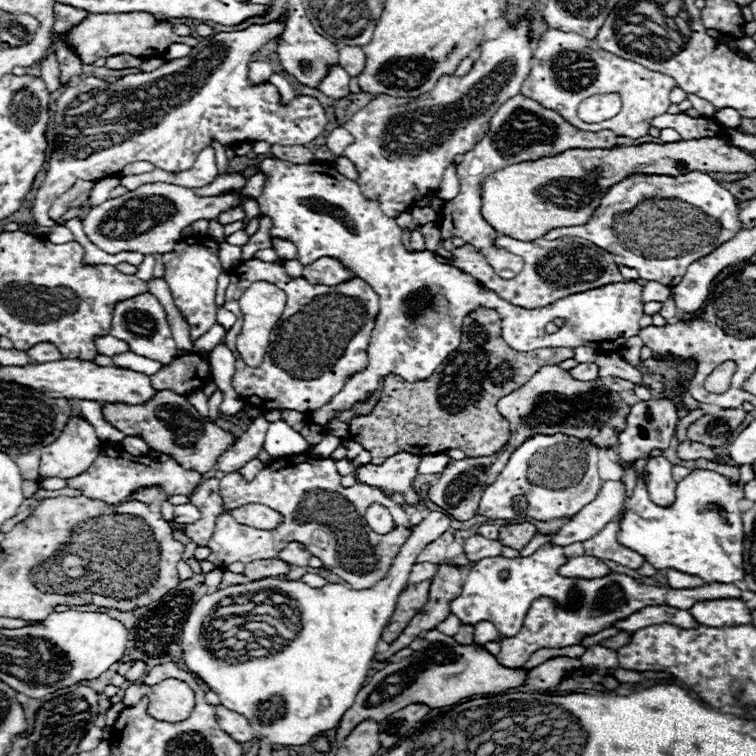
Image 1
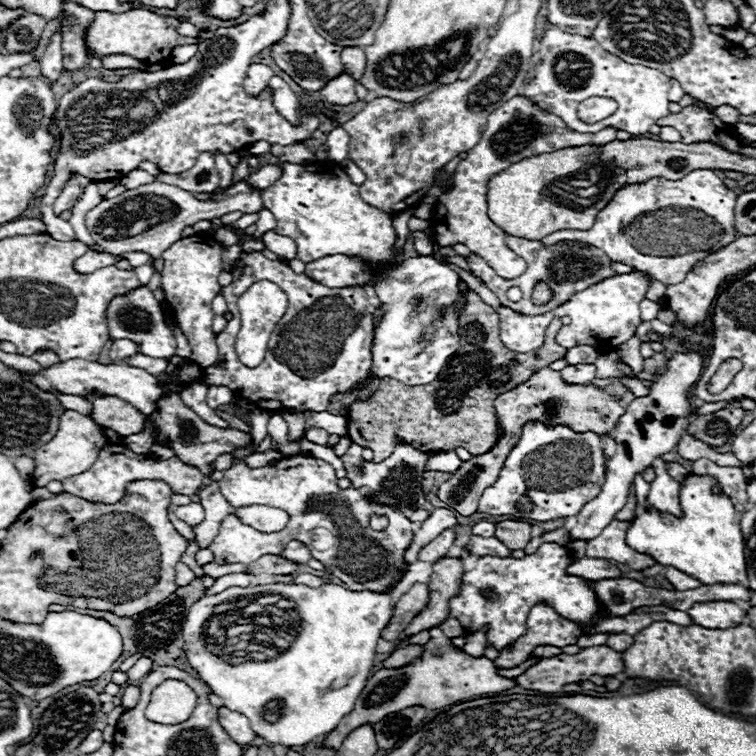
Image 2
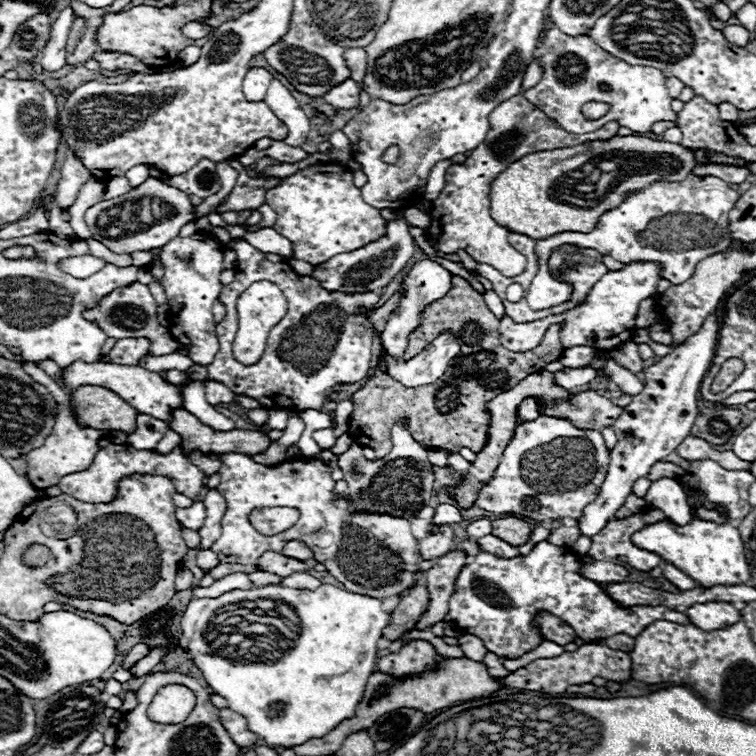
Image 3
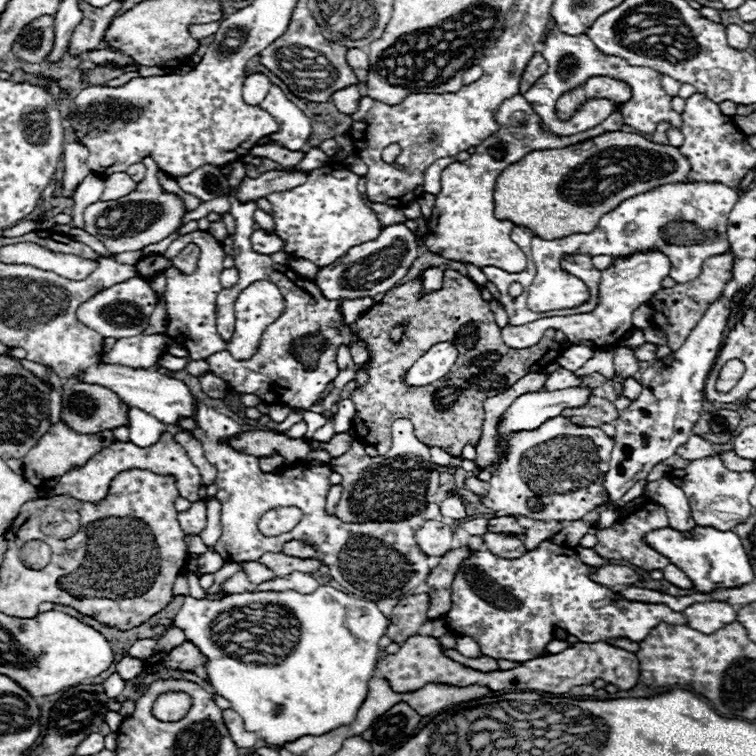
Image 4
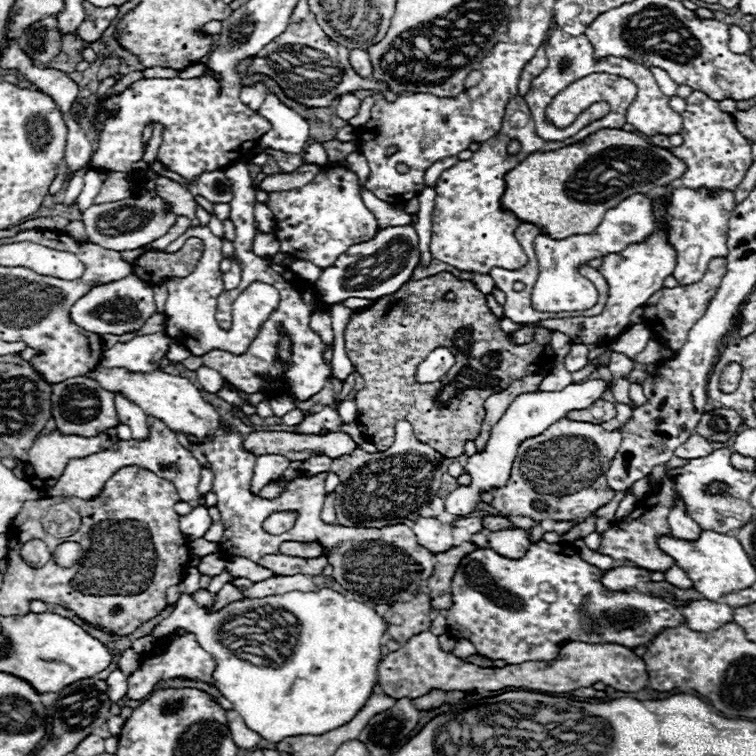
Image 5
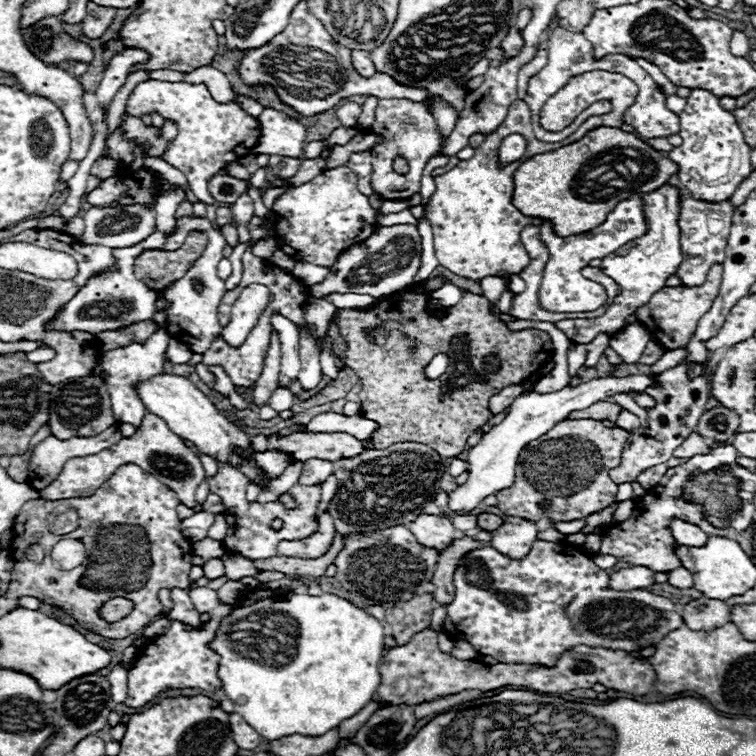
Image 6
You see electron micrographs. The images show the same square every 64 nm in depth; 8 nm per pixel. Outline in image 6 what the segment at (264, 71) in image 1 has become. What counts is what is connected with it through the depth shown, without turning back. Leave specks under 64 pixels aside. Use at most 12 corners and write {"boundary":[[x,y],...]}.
{"boundary":[[238,96],[240,106],[252,116],[260,116],[264,106],[256,98]]}

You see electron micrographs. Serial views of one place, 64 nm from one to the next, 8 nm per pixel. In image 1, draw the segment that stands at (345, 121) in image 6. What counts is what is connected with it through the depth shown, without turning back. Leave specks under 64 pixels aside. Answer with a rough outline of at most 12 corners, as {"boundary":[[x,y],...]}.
{"boundary":[[330,66],[318,90],[326,96],[348,94],[350,76],[342,66]]}

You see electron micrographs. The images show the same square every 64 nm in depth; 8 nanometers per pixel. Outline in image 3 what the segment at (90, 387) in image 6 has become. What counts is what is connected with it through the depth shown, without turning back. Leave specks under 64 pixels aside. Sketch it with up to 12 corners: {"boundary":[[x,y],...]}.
{"boundary":[[78,388],[78,422],[136,430],[138,412],[106,388]]}

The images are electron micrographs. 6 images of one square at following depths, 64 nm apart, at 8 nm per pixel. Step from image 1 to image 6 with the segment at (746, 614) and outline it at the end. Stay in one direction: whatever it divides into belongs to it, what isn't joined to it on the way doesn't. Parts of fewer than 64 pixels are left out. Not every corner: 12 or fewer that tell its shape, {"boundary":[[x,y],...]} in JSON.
{"boundary":[[702,596],[682,606],[692,630],[730,622],[730,606]]}

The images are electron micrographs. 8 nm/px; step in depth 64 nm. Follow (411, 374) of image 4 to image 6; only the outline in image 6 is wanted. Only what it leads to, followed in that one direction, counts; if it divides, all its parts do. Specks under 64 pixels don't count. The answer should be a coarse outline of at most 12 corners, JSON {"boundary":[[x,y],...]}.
{"boundary":[[436,354],[424,368],[426,378],[440,378],[450,358]]}

